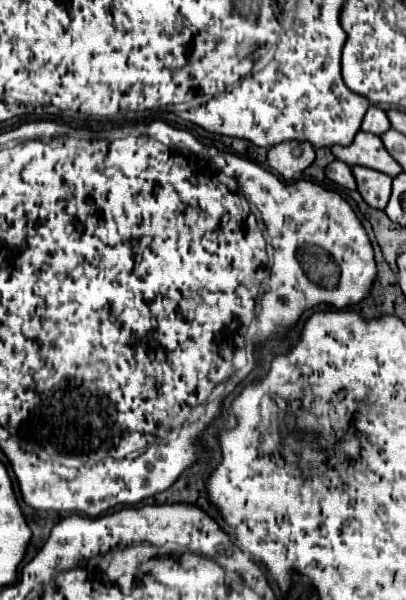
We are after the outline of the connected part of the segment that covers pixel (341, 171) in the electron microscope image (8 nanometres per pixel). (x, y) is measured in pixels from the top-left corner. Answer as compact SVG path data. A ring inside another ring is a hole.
M333 160L329 166L327 166L327 178L331 178L335 184L343 186L343 188L349 188L349 190L355 190L355 178L353 178L353 172L351 172L351 166L341 162L341 160Z

